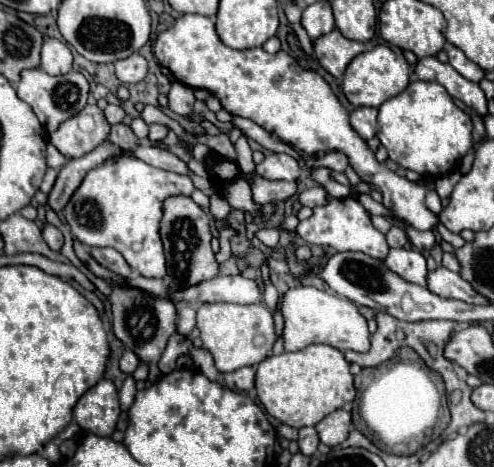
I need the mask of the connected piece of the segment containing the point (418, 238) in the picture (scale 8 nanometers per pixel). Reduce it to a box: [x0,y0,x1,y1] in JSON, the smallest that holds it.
[405,225,435,251]

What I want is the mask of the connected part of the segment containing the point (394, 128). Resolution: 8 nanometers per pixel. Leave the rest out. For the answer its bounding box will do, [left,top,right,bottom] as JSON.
[376,81,473,179]

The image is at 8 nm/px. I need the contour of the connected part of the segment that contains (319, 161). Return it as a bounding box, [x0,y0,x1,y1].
[311,153,347,173]

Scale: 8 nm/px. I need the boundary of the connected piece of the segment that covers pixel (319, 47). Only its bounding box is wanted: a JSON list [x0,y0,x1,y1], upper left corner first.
[313,29,365,79]

